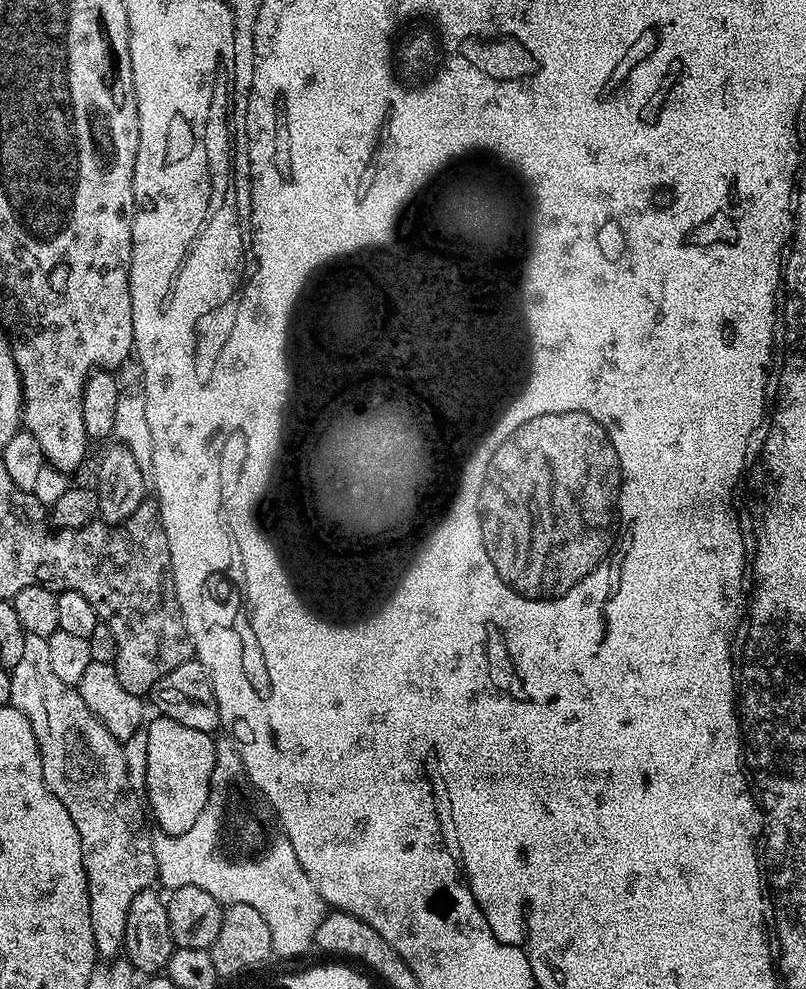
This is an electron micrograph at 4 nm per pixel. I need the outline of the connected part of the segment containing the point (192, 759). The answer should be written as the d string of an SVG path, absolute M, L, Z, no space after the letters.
M157 715L155 719L149 719L146 724L149 737L142 788L155 827L168 836L177 836L198 822L213 795L210 781L216 765L216 740L207 732L190 730L190 726L174 722L174 718Z

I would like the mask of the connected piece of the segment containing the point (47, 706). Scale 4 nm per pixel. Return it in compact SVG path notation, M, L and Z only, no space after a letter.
M25 635L22 658L18 661L18 666L14 666L10 671L11 707L17 708L26 718L26 722L30 722L30 730L34 730L34 738L38 742L42 758L42 774L46 786L56 795L58 802L62 802L62 806L70 810L70 818L74 818L74 826L78 826L90 894L90 926L94 930L97 953L101 957L119 957L124 947L126 914L130 910L130 902L134 902L140 892L149 891L158 880L152 845L153 829L150 827L141 793L134 787L126 770L123 743L116 740L114 734L106 730L106 726L102 726L90 706L82 702L79 691L73 685L62 682L54 674L47 636Z

